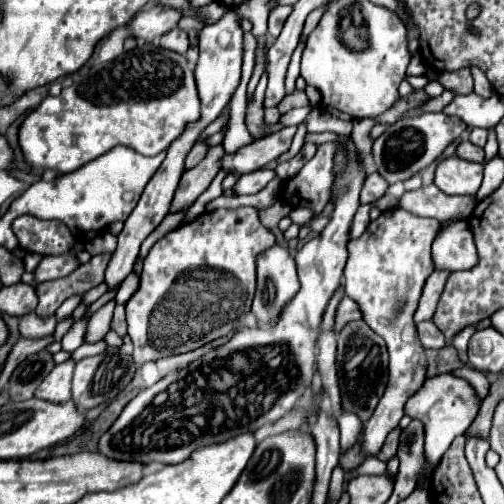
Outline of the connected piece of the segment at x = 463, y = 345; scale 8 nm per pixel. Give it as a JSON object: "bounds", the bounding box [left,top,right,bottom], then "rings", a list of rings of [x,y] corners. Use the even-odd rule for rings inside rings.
{"bounds":[454,322,484,360],"rings":[[[478,322],[478,326],[474,326],[474,328],[466,328],[466,330],[462,330],[456,338],[454,338],[454,348],[458,350],[458,356],[460,356],[460,360],[468,360],[466,358],[466,348],[468,348],[468,340],[470,340],[470,336],[474,334],[474,330],[480,330],[480,328],[484,328],[484,322]]]}

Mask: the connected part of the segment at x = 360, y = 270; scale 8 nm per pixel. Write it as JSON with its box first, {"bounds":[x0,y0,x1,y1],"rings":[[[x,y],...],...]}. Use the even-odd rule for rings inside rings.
{"bounds":[344,208,440,454],"rings":[[[404,208],[386,210],[374,222],[370,222],[362,236],[350,240],[350,256],[344,268],[346,296],[350,296],[360,312],[362,320],[384,338],[390,354],[390,378],[382,400],[374,416],[364,426],[364,454],[376,454],[388,432],[398,426],[404,416],[408,398],[424,384],[428,362],[424,348],[416,334],[414,312],[424,288],[426,278],[434,272],[430,256],[430,244],[440,230],[440,222],[434,218],[416,216]]]}

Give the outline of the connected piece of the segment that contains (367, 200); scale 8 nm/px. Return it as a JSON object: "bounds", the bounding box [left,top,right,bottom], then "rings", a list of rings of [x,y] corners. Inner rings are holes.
{"bounds":[360,172,388,204],"rings":[[[378,172],[368,174],[366,184],[362,188],[362,194],[360,194],[360,202],[362,204],[372,204],[378,198],[382,198],[386,194],[386,190],[388,190],[388,184],[386,184],[386,180],[382,180],[382,176],[378,176]]]}

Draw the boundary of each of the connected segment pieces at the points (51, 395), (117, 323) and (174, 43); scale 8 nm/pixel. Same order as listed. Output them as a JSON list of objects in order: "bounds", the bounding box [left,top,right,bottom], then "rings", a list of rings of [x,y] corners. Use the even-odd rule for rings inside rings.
[{"bounds":[36,360,74,402],"rings":[[[68,360],[64,364],[56,364],[54,370],[42,380],[42,384],[36,390],[36,398],[50,400],[50,402],[66,402],[70,400],[70,382],[72,382],[72,370],[74,360]]]},{"bounds":[112,304,126,336],"rings":[[[116,304],[116,310],[114,310],[114,318],[112,318],[112,330],[118,332],[120,336],[126,336],[126,312],[124,312],[124,306],[126,304]]]},{"bounds":[160,28,188,54],"rings":[[[174,28],[174,30],[170,30],[166,36],[162,36],[160,44],[162,44],[164,48],[174,50],[174,52],[186,54],[186,50],[188,50],[188,34],[186,34],[184,30],[180,30],[180,28]]]}]

